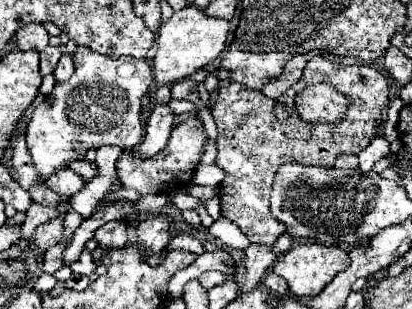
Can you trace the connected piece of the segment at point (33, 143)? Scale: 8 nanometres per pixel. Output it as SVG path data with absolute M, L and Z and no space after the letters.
M77 46L71 58L75 74L67 82L55 84L53 92L33 110L27 124L27 152L45 180L71 160L85 158L89 148L121 146L131 150L143 138L141 98L153 82L149 62L133 56L113 60L83 46Z

